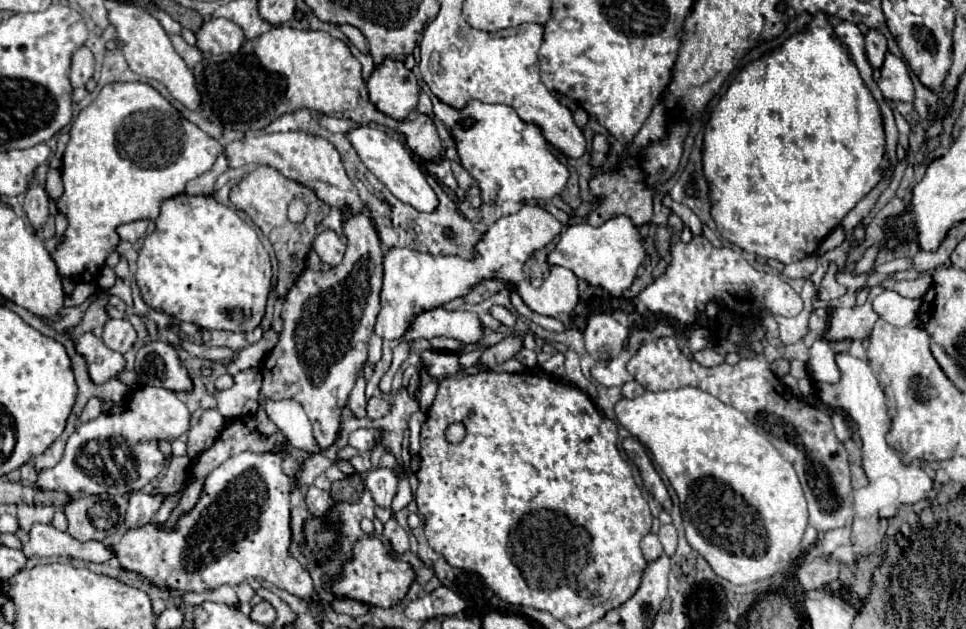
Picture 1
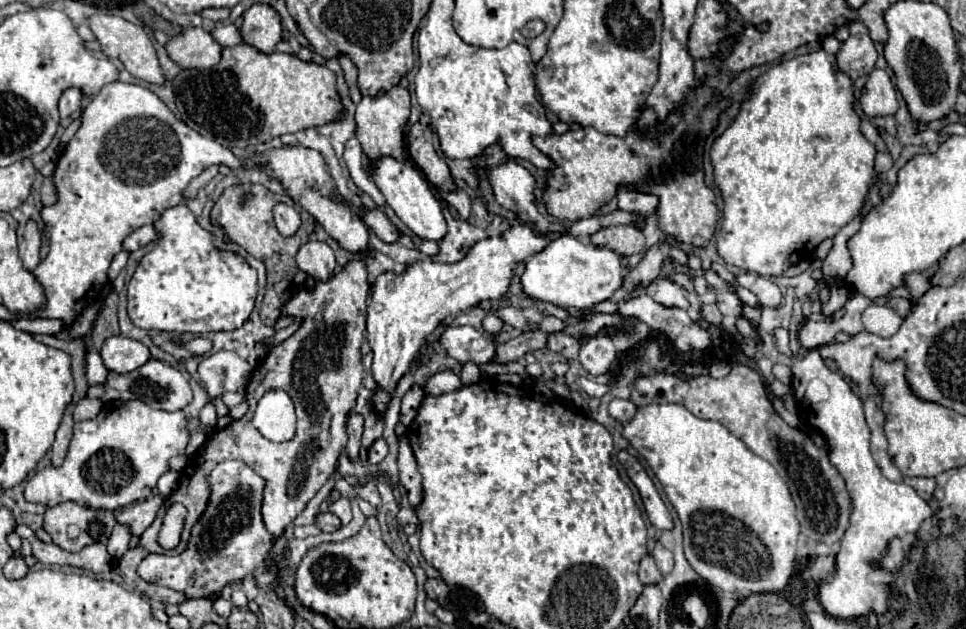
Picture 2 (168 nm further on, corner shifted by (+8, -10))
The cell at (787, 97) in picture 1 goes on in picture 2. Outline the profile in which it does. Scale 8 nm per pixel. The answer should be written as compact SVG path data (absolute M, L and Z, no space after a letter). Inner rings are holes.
M823 48L811 54L801 54L781 64L775 64L765 74L755 78L749 88L751 88L751 94L745 96L737 118L713 142L711 152L709 152L711 164L713 164L713 180L717 188L721 190L721 198L723 198L723 220L717 232L717 250L719 250L719 256L727 264L733 264L745 272L755 272L761 276L783 276L789 266L807 258L817 248L817 244L821 244L825 238L833 238L861 210L865 196L869 192L869 186L873 184L873 160L875 160L877 150L861 132L861 118L857 116L853 108L853 102L855 102L853 80L845 72L839 70L835 56L827 54Z

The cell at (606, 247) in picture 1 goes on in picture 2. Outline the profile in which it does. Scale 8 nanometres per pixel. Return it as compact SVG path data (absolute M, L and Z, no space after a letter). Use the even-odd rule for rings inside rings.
M559 236L545 250L527 260L521 284L525 294L531 298L539 298L563 308L589 310L591 306L609 300L613 292L621 288L623 274L625 268L621 264L621 256L607 246L595 246L591 242L583 244L579 238Z

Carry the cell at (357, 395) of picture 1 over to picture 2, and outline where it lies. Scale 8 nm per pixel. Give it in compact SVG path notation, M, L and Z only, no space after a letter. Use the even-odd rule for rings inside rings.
M351 412L349 414L349 420L347 420L347 436L349 436L349 440L347 440L347 446L345 446L345 452L351 458L355 458L359 454L361 434L363 434L363 416Z

